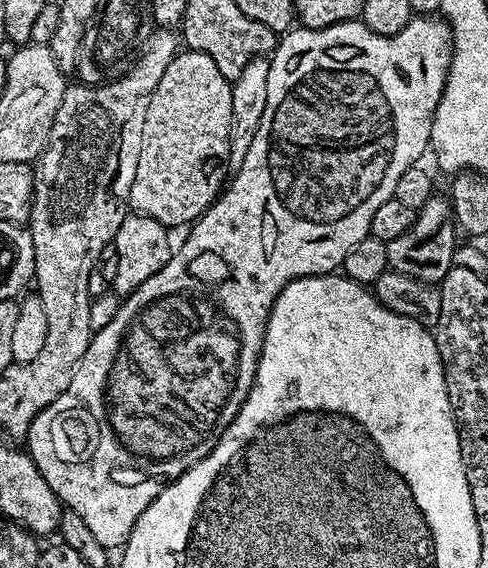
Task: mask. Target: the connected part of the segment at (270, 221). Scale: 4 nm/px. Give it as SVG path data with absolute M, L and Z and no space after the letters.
M414 16L410 18L409 23L400 32L391 36L383 36L379 32L371 32L371 28L367 28L364 22L360 20L340 22L334 26L319 28L318 30L293 28L280 35L277 46L269 58L267 108L263 108L263 120L259 120L259 132L255 132L255 140L251 140L251 148L247 148L247 156L243 156L240 166L236 167L235 173L228 179L227 185L217 195L217 199L213 201L213 205L196 222L188 227L187 233L189 235L186 236L185 243L182 246L178 245L174 249L171 260L167 260L167 264L163 268L159 268L159 272L155 272L155 276L151 276L151 280L143 280L143 284L139 284L139 288L135 288L135 292L124 295L119 312L115 312L115 320L111 320L111 324L107 324L107 328L96 331L90 337L87 352L83 352L83 360L79 360L79 368L75 368L75 376L71 376L71 384L67 384L67 388L46 410L39 412L39 416L35 416L35 420L29 429L27 435L27 443L29 442L27 453L32 458L33 463L39 468L43 480L47 480L47 484L51 484L51 492L55 492L55 496L61 502L62 507L78 514L87 523L87 529L93 533L95 540L99 540L99 544L103 544L106 550L113 552L118 548L124 547L125 541L129 539L131 532L135 528L135 524L139 520L139 516L143 516L143 512L147 512L149 505L163 493L170 482L174 482L176 478L183 476L183 472L187 472L195 464L199 464L199 460L203 460L208 456L215 448L217 441L221 438L222 432L232 424L233 418L239 412L241 405L247 400L247 396L253 387L255 372L259 364L259 356L261 355L261 346L265 343L265 329L269 323L269 313L286 284L300 278L310 278L316 274L331 274L340 271L347 260L347 252L351 252L351 248L355 248L355 244L359 244L359 240L370 237L369 230L371 228L372 217L375 216L375 212L378 211L381 204L392 199L395 192L395 184L399 184L399 176L403 176L403 172L407 172L407 168L418 165L422 161L421 153L424 150L426 153L430 149L429 133L431 132L431 124L433 123L433 117L437 111L439 100L443 96L443 88L447 80L447 72L449 71L452 55L453 37L451 36L451 28L444 17L441 16Z

